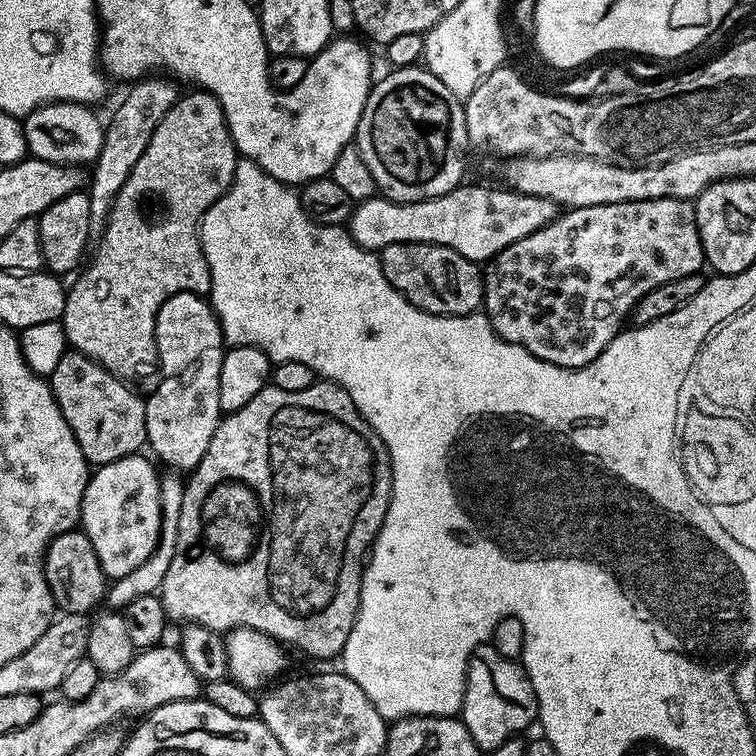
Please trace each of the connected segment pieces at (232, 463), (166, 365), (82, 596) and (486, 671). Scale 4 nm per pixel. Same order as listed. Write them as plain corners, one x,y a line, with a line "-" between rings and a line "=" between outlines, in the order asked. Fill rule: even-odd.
317,382
310,385
306,390
278,390
271,386
258,390
258,394
254,394
254,398
250,398
250,402
246,402
246,406
242,406
242,410
225,415
221,419
214,438
210,438
210,450
206,450
202,462
198,462
198,466
192,469
187,477
184,485
184,497
182,498
182,514
178,514
178,542
174,546
174,559
170,562
170,570
166,570
166,578
162,582
158,593
169,621
176,622
176,620
181,620
179,623
184,626
201,624
209,628
211,632
219,632
221,634
227,634
233,628
249,628
250,630
258,630
262,634
266,634
272,640
280,641
281,644
289,649
297,648
298,651
305,652
306,655
313,656
316,660
328,660
331,656
339,657
346,646
346,638
350,638
350,630
354,626
356,615
360,609
360,583
364,577
366,557
369,555
372,543
376,541
376,535
380,533
380,527
386,518
386,510
391,500
392,463
390,462
390,454
386,450
380,435
368,425
366,418
362,418
362,414
354,406
350,394
346,394
344,388
339,388
337,384
331,382
=
179,292
168,296
158,310
156,319
156,359
158,368
165,377
176,376
176,384
184,380
196,380
200,363
205,362
208,352
224,356
226,345
220,319
211,303
199,292
=
83,530
63,532
61,536
55,536
49,542
44,555
44,573
46,574
46,582
50,586
50,594
61,613
88,614
91,613
91,608
98,607
105,599
106,577
98,562
98,554
94,554
94,546
90,546
90,538
=
485,642
472,651
464,678
464,725
470,730
481,753
491,754
502,742
513,739
523,728
538,720
538,697
523,663
503,657

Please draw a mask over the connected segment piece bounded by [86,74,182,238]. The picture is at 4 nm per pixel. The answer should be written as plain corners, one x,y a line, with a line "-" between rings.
153,74
137,80
129,87
132,89
125,94
124,101
117,106
112,121
107,121
100,157
91,165
90,179
86,184
90,198
90,226
93,237
98,238
104,233
104,224
108,221
118,190
126,186
130,170
134,170
134,165
137,164
138,158
142,158
146,146
150,146
150,138
154,138
154,130
158,130
158,122
166,118
168,111
180,99
182,92
176,87
177,81
164,74

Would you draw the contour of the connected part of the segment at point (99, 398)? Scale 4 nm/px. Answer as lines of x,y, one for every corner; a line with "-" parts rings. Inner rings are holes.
75,350
58,358
50,377
52,393
89,465
109,464
123,456
135,456
145,447
146,410
141,393
110,374
101,364

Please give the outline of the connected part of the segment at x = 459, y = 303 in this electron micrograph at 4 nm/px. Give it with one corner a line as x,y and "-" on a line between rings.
394,242
379,253
382,274
414,306
439,316
469,316
484,303
484,274
481,265
446,246

